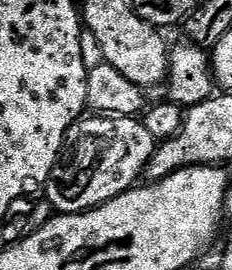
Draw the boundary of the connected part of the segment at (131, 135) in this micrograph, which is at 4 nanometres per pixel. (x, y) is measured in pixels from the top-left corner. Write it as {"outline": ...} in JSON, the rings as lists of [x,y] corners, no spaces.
{"outline":[[[81,117],[64,137],[64,148],[48,177],[46,201],[56,214],[81,214],[106,204],[141,181],[157,145],[157,138],[146,132],[139,117]]]}

